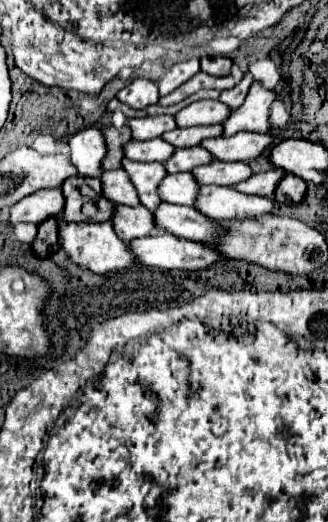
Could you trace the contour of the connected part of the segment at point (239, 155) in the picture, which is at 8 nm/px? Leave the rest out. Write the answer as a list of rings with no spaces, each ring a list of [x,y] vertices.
[[[240,132],[230,138],[218,136],[200,142],[204,150],[212,154],[214,160],[222,162],[246,162],[260,156],[266,148],[272,146],[270,134],[256,134],[256,132]]]

